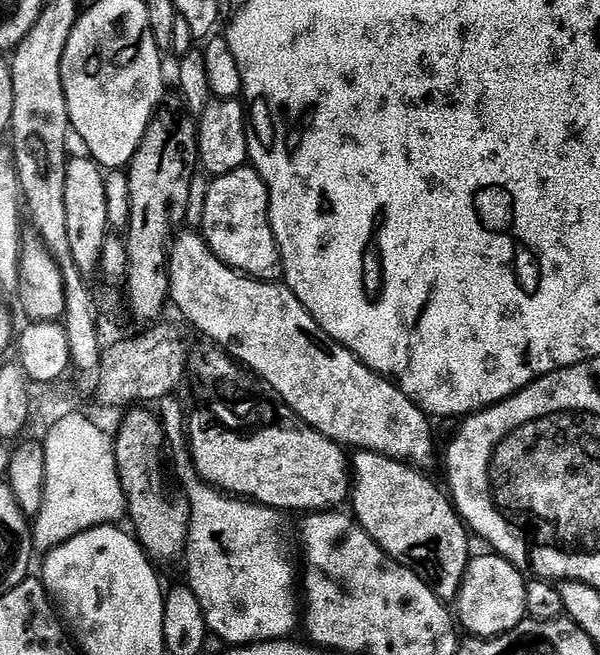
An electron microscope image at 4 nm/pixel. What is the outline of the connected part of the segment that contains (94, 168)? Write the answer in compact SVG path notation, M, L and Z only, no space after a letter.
M84 154L72 156L65 166L66 234L70 238L70 254L74 254L74 262L85 274L99 265L104 240L110 235L104 175L100 165Z

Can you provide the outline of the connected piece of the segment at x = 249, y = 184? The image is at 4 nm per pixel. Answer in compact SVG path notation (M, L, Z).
M245 166L228 174L215 177L209 183L206 194L205 209L199 226L208 249L220 259L227 268L232 268L244 276L252 276L255 280L276 282L281 279L280 251L274 238L274 230L270 226L268 213L268 187L255 168Z

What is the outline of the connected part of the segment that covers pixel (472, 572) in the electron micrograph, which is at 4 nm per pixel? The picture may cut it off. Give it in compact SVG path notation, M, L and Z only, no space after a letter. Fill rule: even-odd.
M487 554L473 555L468 562L464 577L454 601L454 616L459 627L468 631L472 638L501 636L526 618L526 576L503 556ZM456 607L456 608L455 608Z

